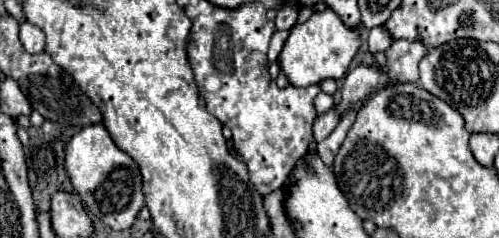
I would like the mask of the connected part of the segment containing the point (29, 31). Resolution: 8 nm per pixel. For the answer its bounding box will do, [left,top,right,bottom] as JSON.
[19,20,45,54]

